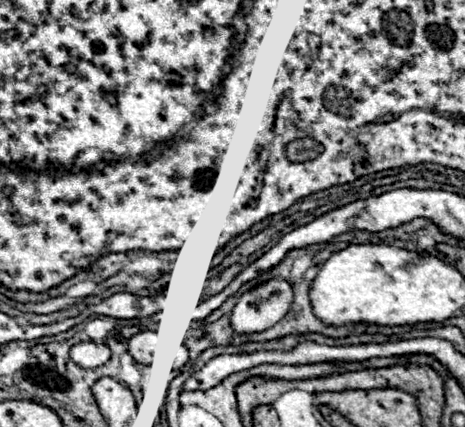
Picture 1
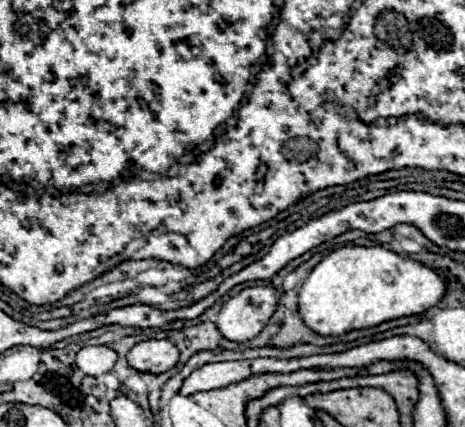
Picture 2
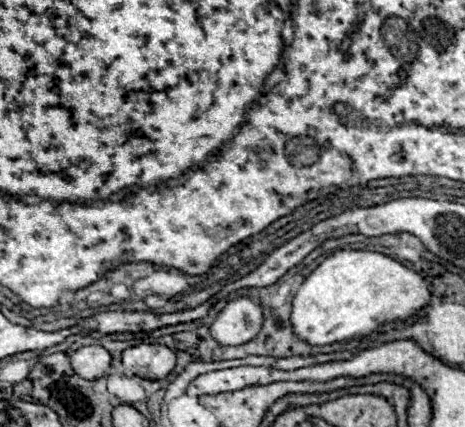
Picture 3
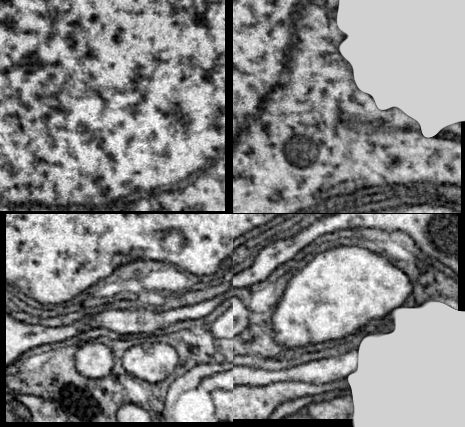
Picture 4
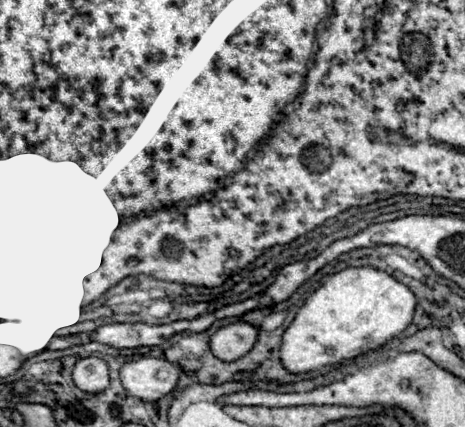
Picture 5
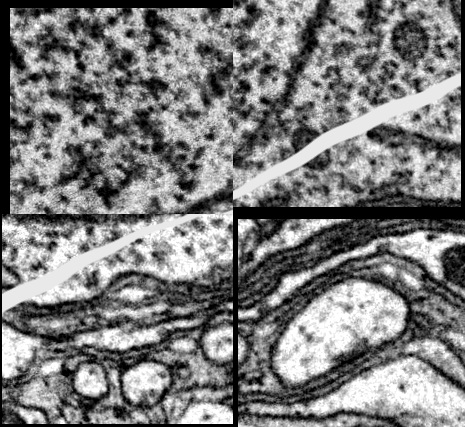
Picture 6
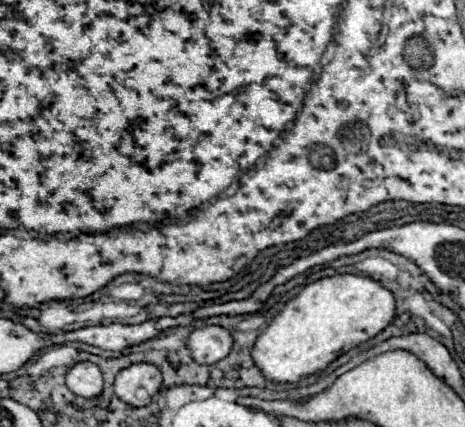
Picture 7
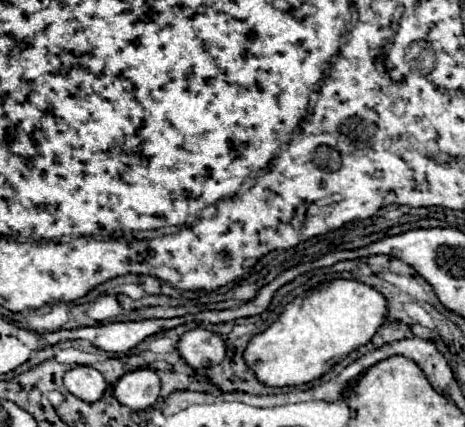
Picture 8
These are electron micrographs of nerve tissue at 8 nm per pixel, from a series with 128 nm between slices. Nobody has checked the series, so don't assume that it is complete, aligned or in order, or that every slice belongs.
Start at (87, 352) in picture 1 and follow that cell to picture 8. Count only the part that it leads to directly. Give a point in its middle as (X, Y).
(86, 383)

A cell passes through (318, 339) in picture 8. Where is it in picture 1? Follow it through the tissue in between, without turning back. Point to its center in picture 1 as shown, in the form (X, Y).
(376, 285)

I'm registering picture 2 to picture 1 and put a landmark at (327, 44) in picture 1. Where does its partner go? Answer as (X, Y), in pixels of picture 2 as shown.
(317, 40)

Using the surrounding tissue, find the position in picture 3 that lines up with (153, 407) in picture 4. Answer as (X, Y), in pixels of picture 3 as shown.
(148, 412)

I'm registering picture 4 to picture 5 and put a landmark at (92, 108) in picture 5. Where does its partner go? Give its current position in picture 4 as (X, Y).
(88, 108)

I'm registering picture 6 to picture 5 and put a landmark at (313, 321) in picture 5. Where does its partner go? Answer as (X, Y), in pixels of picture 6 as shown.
(313, 324)

